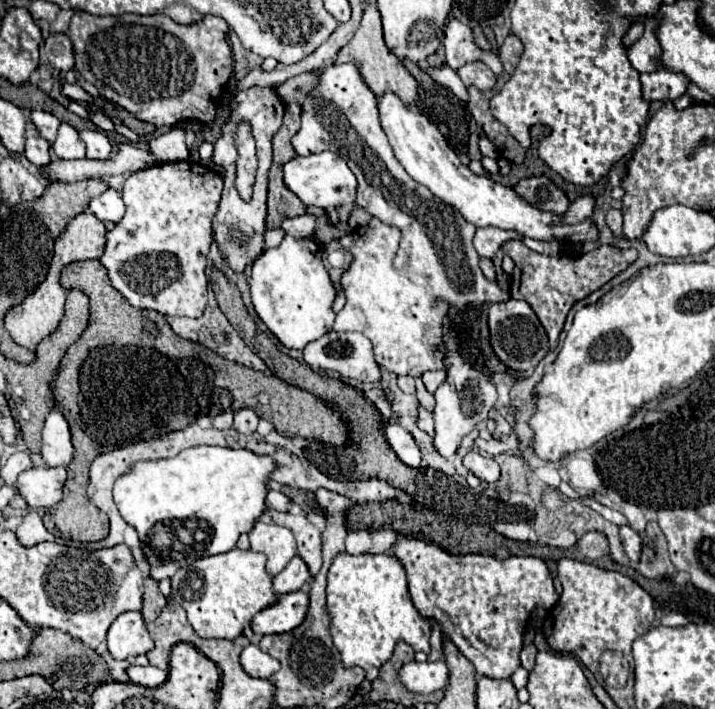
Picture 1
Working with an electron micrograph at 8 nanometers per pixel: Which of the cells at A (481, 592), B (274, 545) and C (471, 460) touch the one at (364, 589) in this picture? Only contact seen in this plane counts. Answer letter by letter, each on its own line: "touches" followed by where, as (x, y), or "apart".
A: touches (407, 588)
B: apart
C: apart

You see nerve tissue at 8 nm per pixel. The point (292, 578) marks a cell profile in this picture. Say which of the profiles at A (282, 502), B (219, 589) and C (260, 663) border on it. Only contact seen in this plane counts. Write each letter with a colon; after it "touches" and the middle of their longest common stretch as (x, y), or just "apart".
A: apart
B: touches (273, 587)
C: apart

